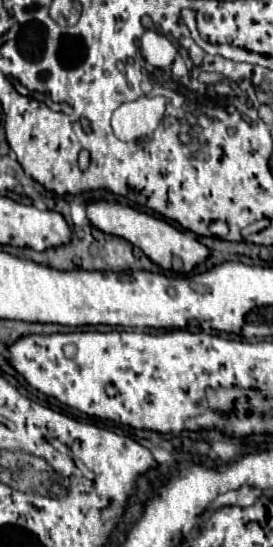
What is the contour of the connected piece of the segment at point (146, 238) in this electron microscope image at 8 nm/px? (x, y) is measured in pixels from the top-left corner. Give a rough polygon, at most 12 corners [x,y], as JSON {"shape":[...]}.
{"shape":[[88,201],[96,229],[140,247],[162,269],[208,257],[190,233],[128,205]]}

